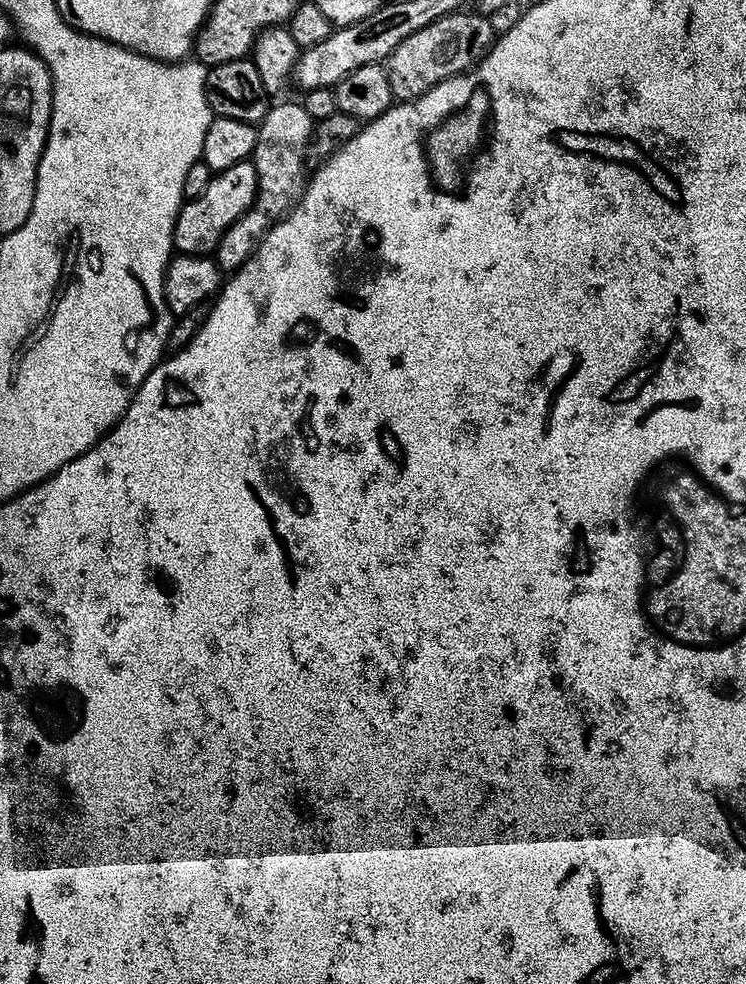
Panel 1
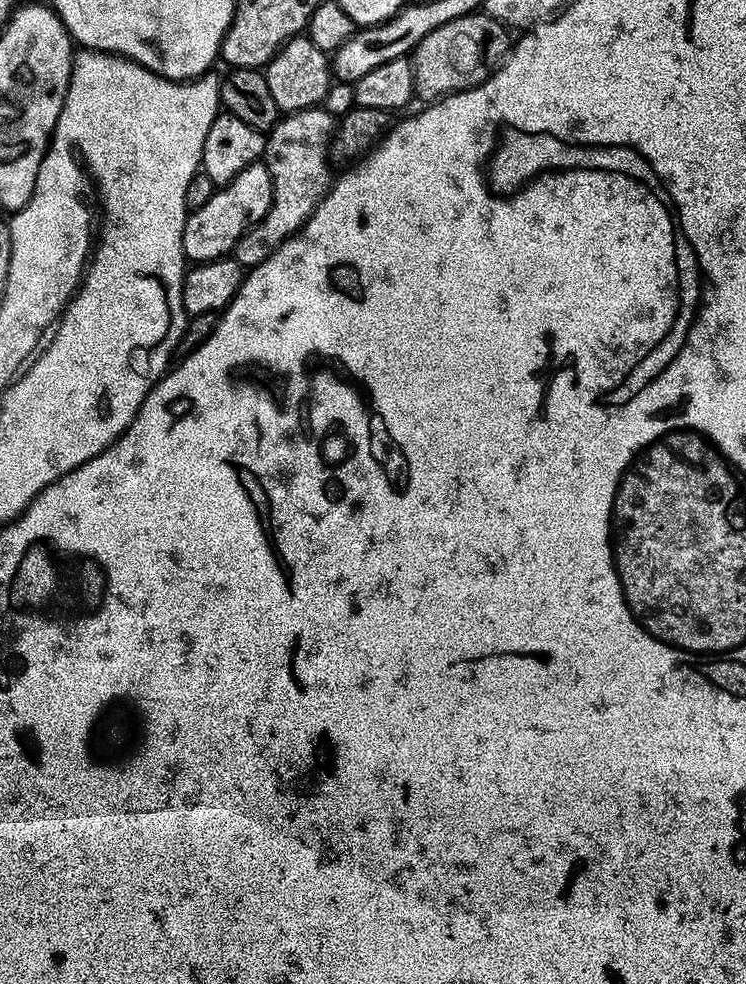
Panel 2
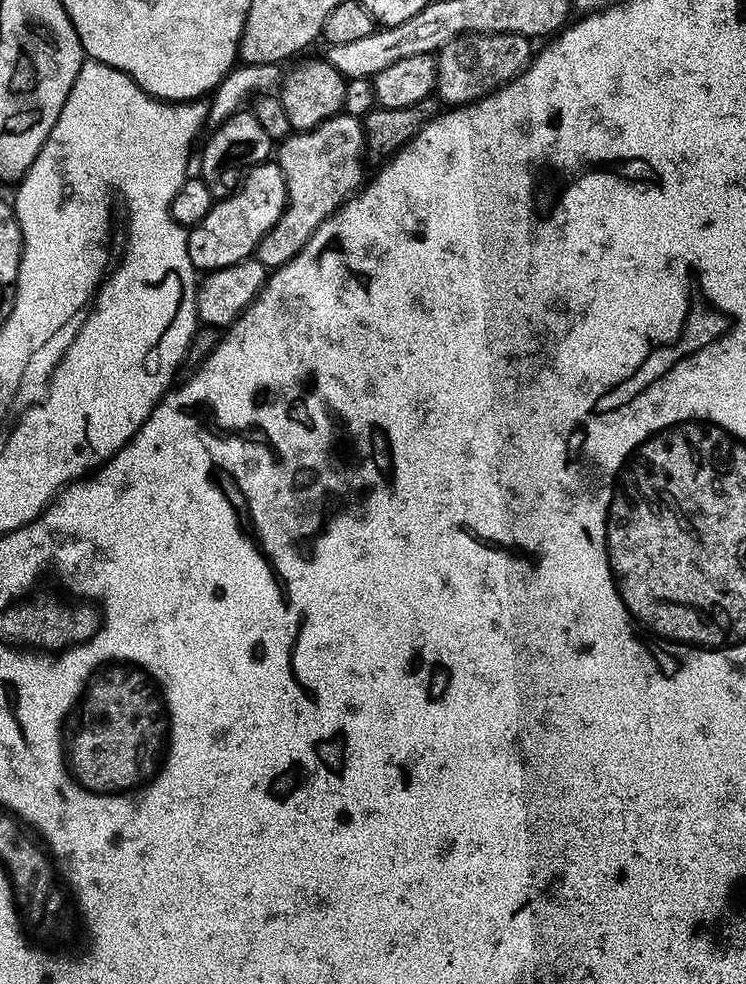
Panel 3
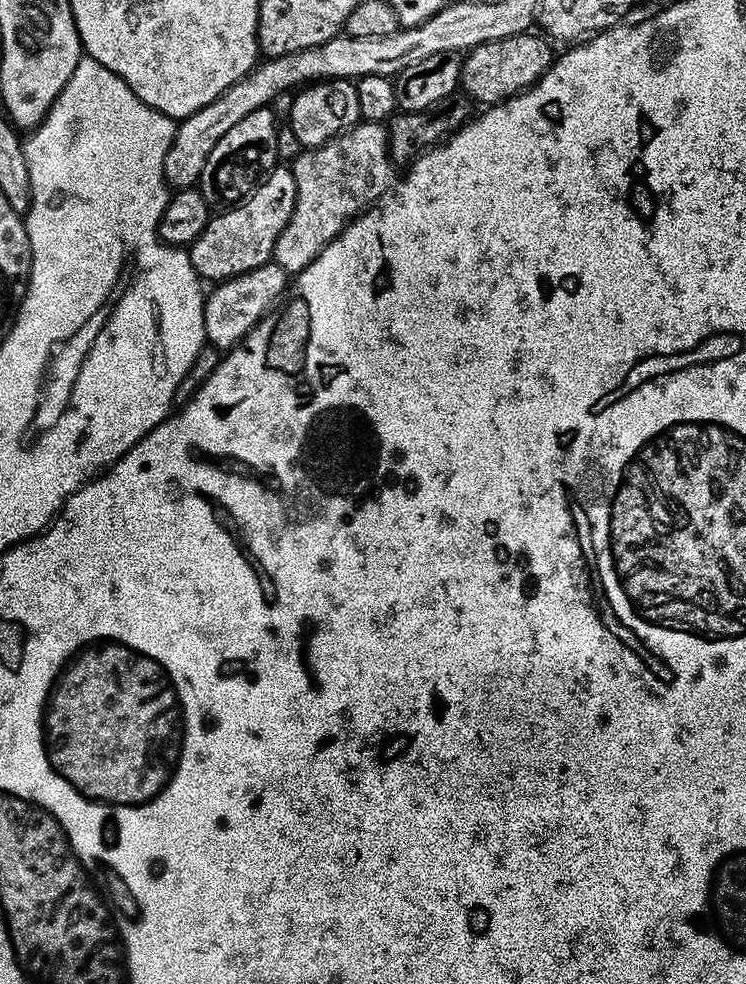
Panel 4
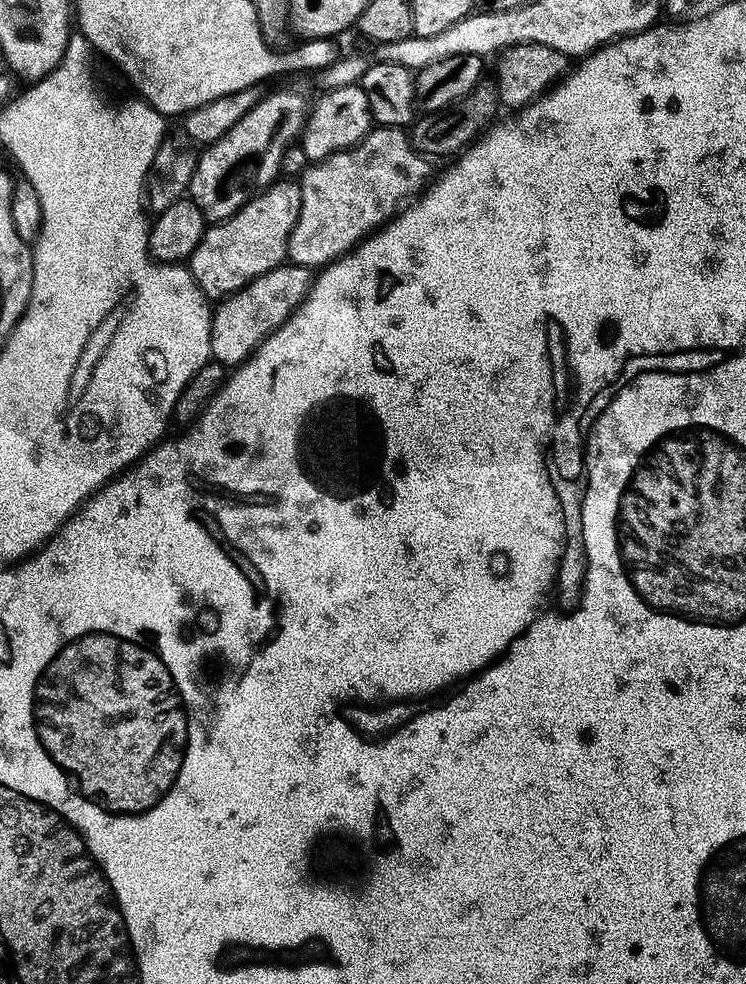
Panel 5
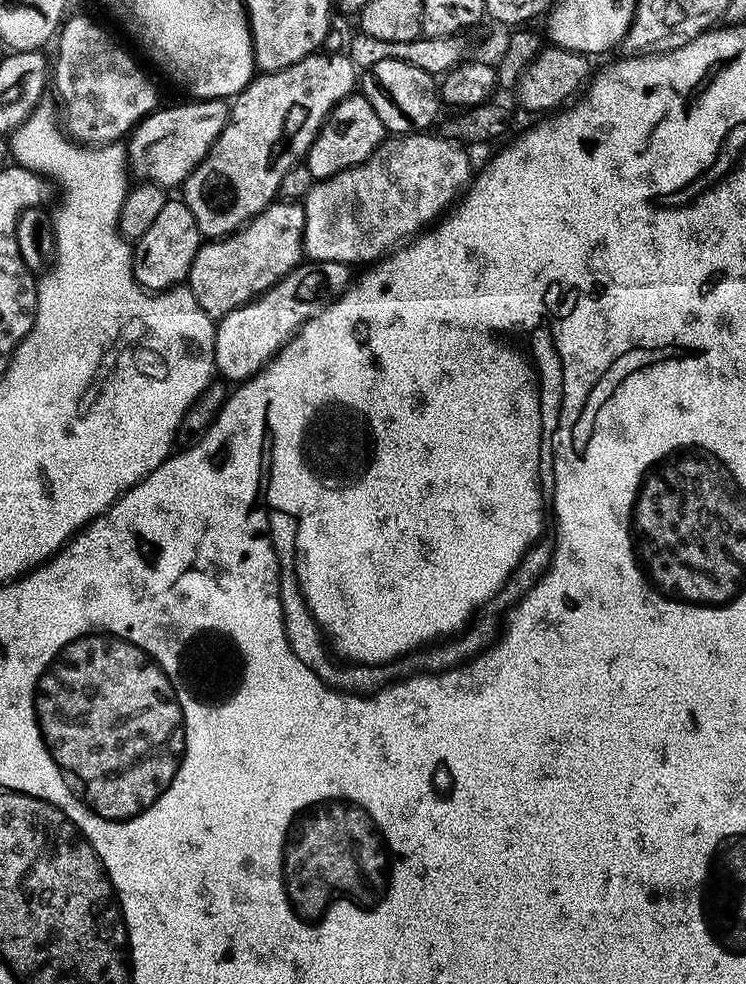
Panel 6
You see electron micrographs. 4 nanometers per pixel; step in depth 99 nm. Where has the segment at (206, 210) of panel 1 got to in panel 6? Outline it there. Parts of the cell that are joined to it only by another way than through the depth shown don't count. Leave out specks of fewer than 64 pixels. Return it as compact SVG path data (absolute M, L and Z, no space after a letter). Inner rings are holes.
M280 198L267 208L263 208L251 222L241 226L238 231L231 232L229 236L205 239L200 245L198 254L194 254L194 262L190 262L190 274L186 286L194 294L194 298L198 298L198 306L202 306L202 310L206 310L208 316L219 318L270 290L270 286L274 286L283 276L290 274L300 265L303 256L303 203Z

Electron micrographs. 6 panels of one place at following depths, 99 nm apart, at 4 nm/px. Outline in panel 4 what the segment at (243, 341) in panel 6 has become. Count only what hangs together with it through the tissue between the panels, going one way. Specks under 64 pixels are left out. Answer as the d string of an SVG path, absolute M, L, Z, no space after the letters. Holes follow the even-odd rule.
M275 262L246 270L246 274L238 274L229 280L219 281L213 287L216 289L209 291L204 298L204 334L207 343L221 350L236 347L263 316L277 307L289 284L290 273L282 270L282 266Z

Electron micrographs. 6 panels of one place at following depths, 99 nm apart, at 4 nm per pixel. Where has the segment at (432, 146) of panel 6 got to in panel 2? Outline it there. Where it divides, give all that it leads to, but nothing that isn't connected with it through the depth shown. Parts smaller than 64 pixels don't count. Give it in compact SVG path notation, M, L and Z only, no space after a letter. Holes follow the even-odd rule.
M323 106L307 108L301 112L281 115L276 124L266 132L262 163L272 175L272 205L262 218L232 248L231 259L236 260L245 270L257 268L282 242L303 228L312 217L318 202L328 193L334 180L330 167L328 148L331 146L333 132L338 127L337 117L330 115Z

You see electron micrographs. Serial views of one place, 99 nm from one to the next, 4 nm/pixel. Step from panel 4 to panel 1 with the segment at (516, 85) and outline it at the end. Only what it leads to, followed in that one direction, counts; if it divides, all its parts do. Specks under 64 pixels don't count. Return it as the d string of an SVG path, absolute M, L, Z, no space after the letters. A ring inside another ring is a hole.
M461 10L451 12L430 26L422 26L410 38L398 42L392 53L388 55L386 67L390 78L390 88L397 101L417 100L426 90L438 86L451 76L458 76L473 67L492 47L494 31L487 15L479 11Z

